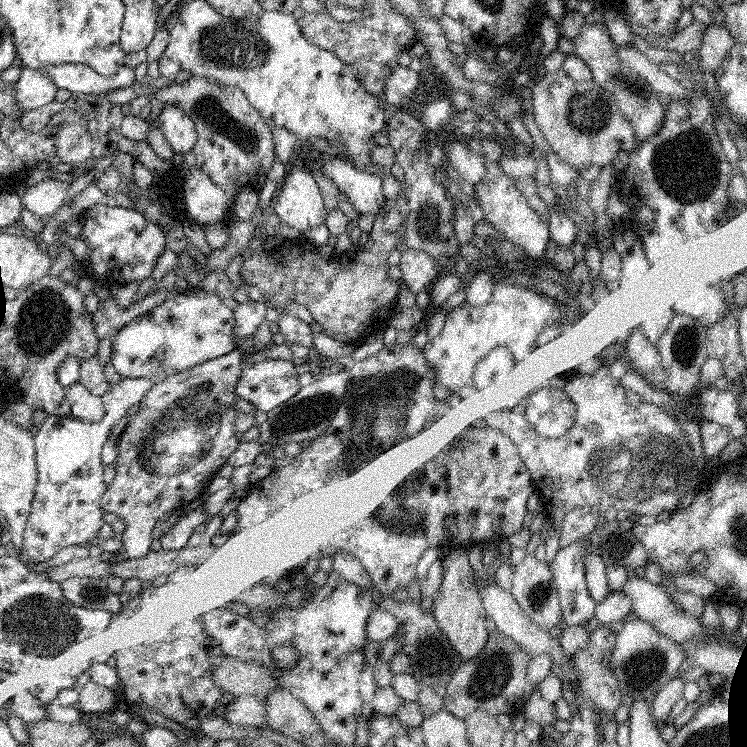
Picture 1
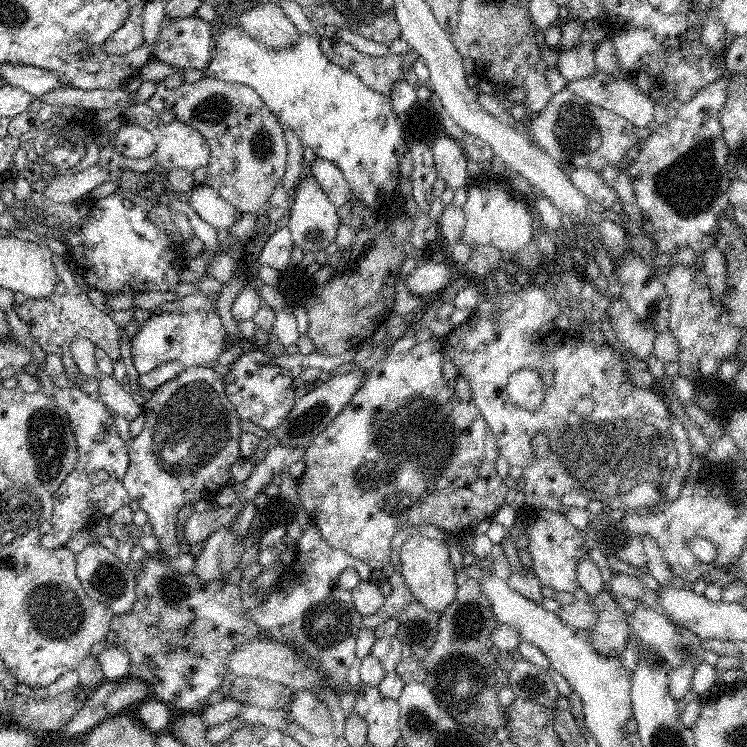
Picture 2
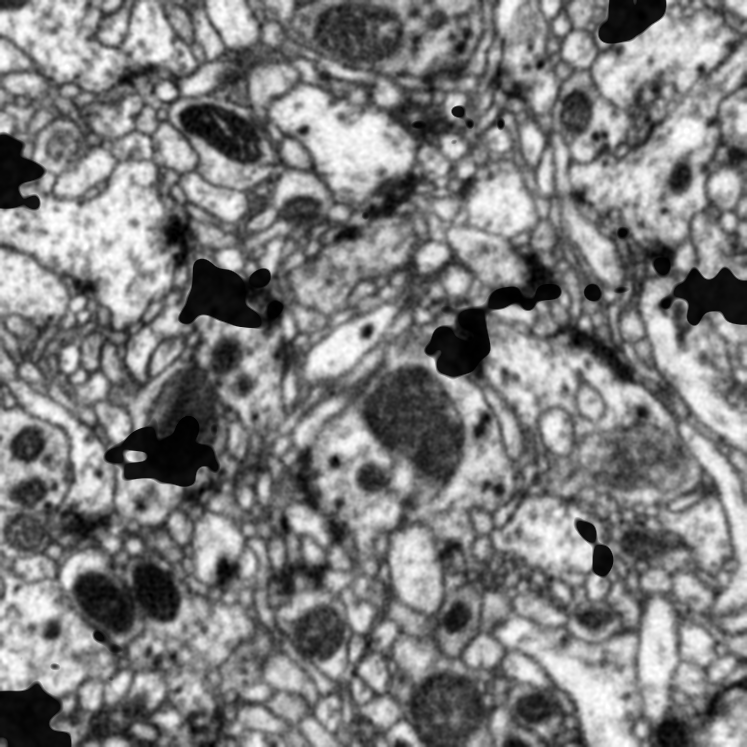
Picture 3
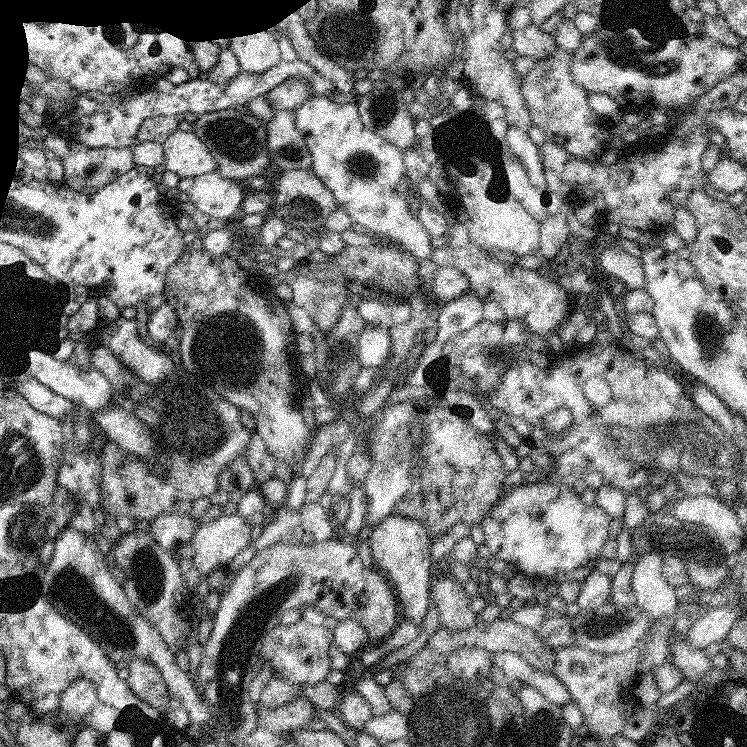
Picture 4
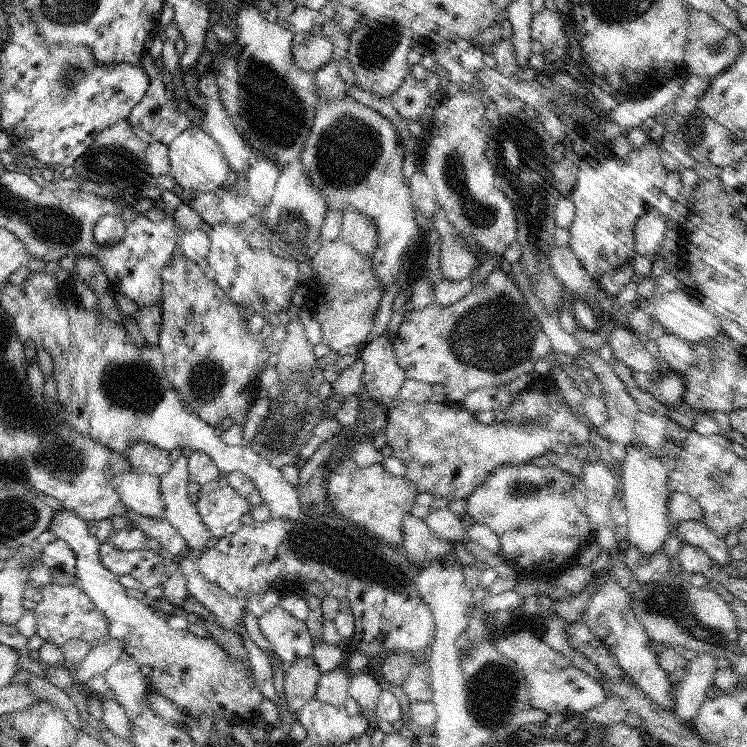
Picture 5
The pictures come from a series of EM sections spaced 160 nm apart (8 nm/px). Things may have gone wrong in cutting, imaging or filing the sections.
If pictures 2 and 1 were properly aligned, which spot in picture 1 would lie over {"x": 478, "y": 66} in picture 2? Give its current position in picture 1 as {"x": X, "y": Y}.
{"x": 473, "y": 36}

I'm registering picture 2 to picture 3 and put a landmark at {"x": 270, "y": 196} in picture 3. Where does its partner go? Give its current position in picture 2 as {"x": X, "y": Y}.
{"x": 284, "y": 215}

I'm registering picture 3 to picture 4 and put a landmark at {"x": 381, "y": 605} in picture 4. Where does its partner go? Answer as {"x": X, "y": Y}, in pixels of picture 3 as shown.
{"x": 383, "y": 589}

